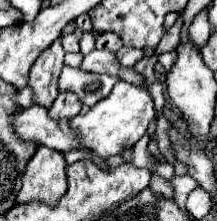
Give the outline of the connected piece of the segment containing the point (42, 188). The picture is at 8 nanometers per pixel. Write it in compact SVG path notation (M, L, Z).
M40 144L26 166L16 202L26 204L30 200L40 200L44 204L54 204L60 200L66 188L68 184L64 154Z

